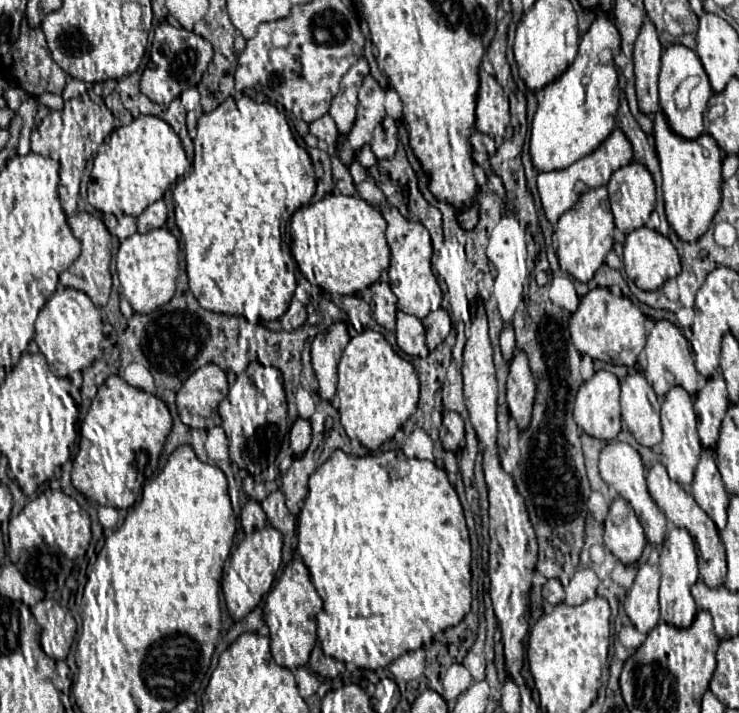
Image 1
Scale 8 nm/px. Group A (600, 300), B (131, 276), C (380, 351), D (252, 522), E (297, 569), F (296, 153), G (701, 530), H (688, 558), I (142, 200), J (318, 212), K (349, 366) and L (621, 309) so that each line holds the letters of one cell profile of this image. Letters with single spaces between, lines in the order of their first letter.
A L
B
C K
D
E
F
G
H
I
J

